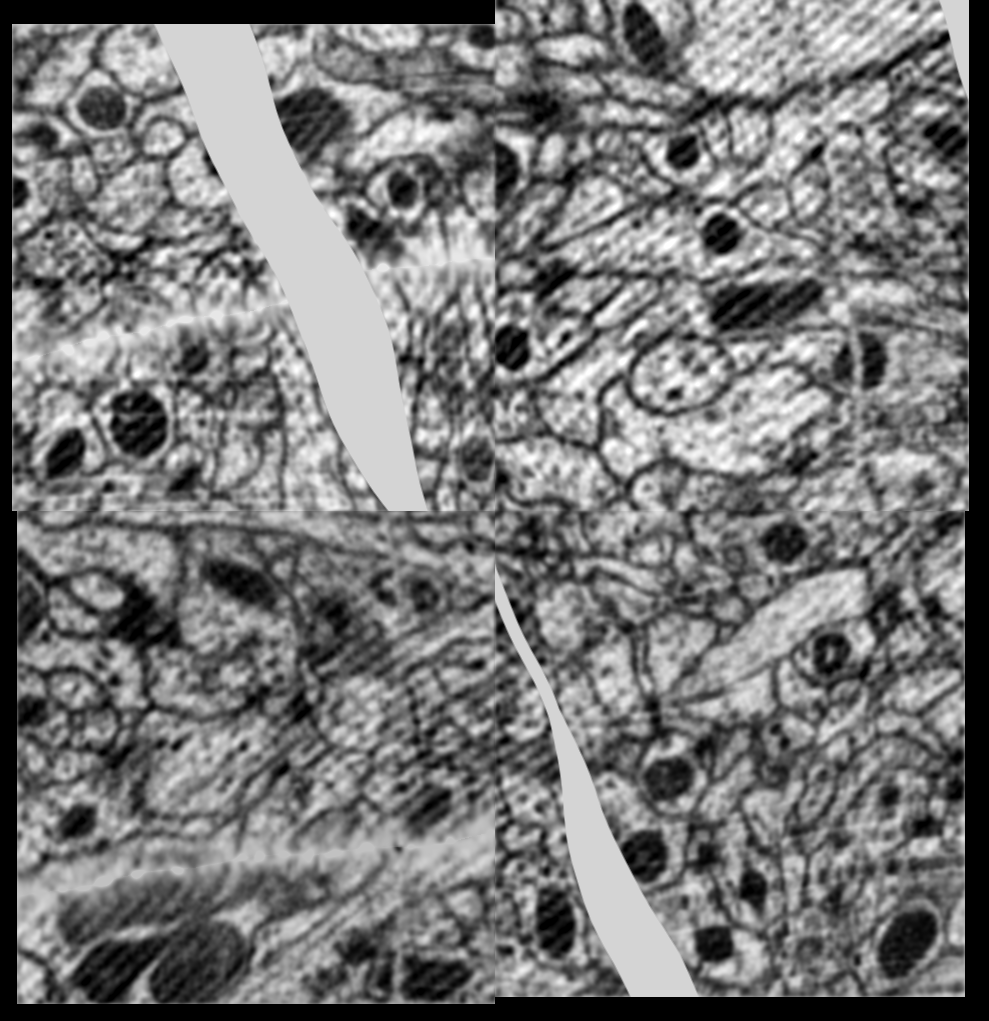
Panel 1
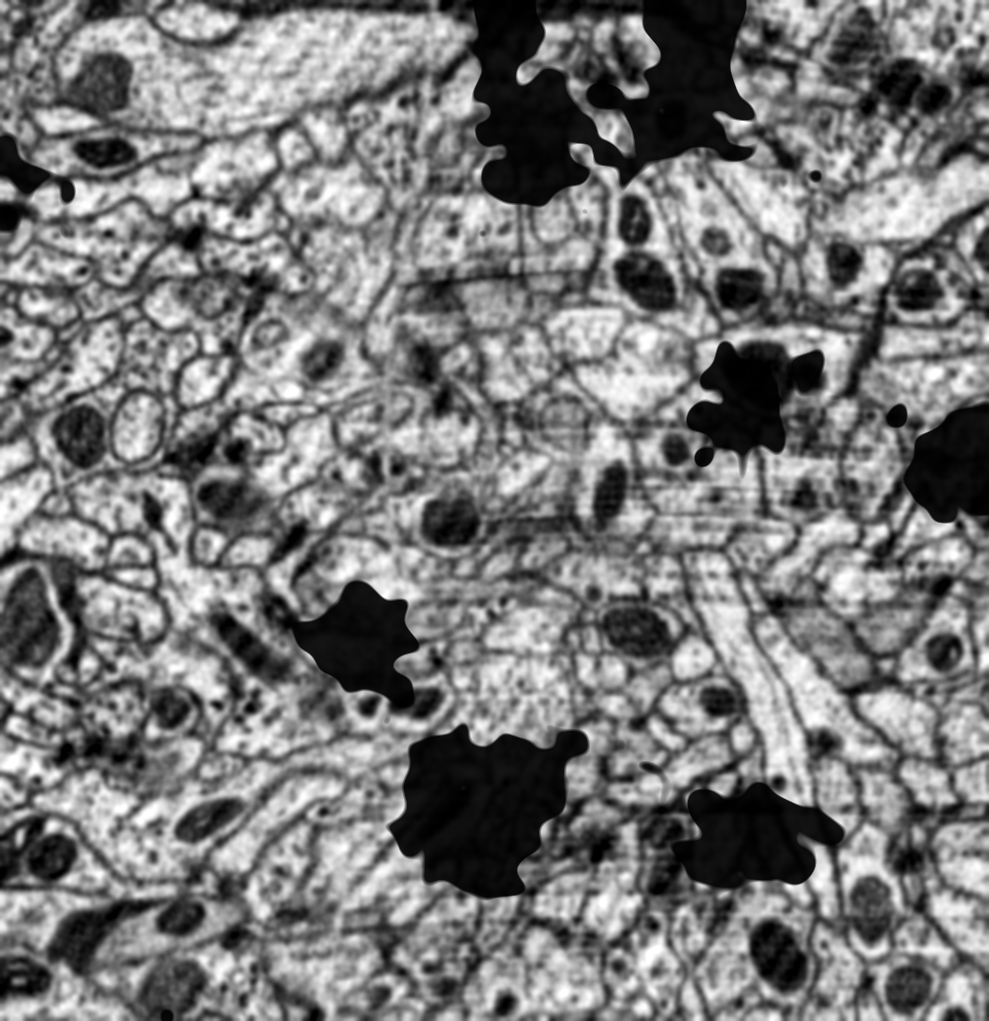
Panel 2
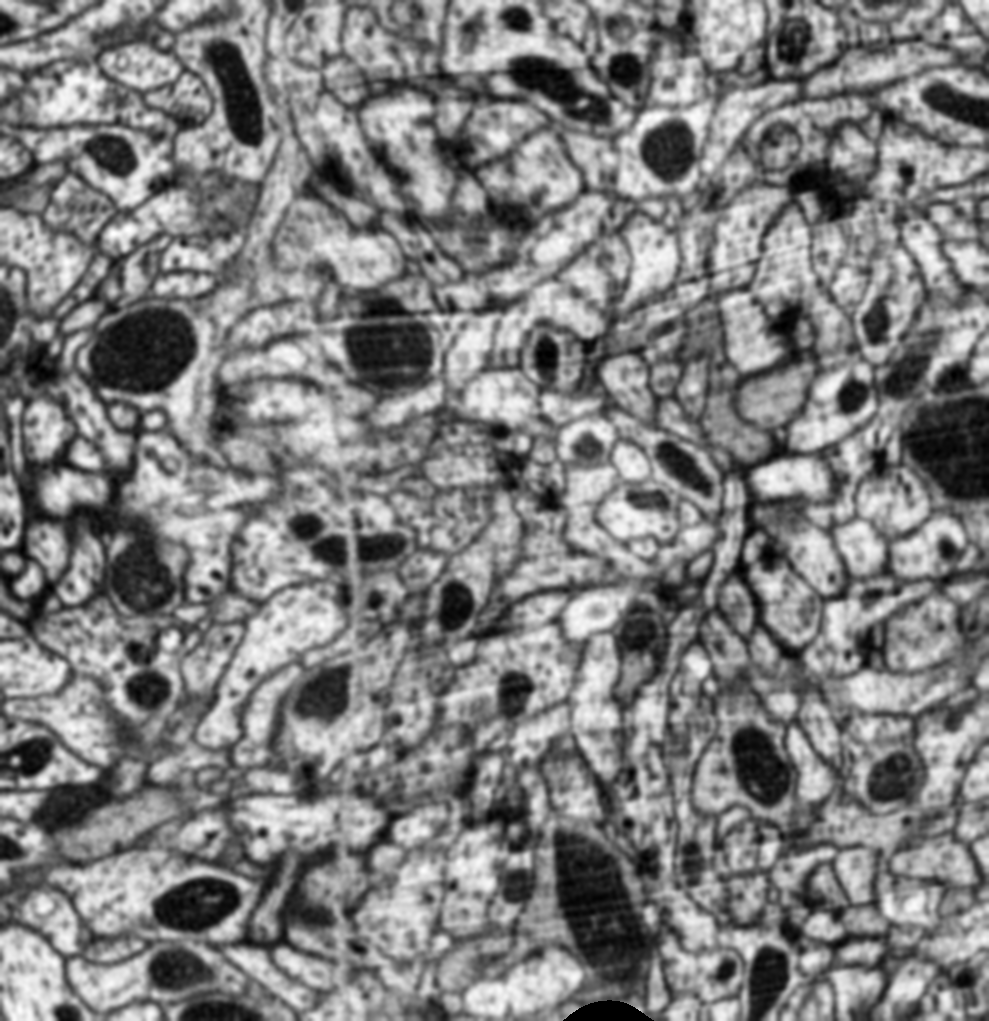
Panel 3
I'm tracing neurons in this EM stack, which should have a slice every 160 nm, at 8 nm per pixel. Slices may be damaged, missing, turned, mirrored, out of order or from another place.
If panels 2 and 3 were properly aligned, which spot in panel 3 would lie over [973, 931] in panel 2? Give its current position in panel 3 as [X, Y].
[942, 722]

